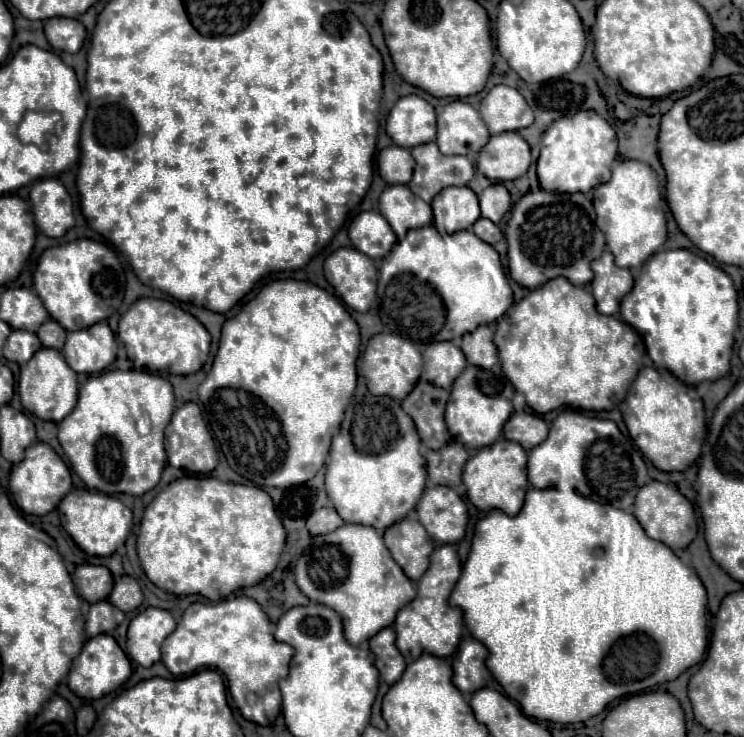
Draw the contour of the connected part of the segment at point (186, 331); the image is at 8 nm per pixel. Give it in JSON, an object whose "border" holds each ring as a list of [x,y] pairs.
{"border":[[[140,298],[120,318],[118,340],[124,344],[136,370],[174,370],[174,374],[198,372],[210,352],[210,334],[188,312],[168,300]]]}

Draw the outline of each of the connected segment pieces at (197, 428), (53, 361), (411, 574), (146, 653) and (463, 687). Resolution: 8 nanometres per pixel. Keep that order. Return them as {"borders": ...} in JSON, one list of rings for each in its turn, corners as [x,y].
{"borders":[[[[186,402],[184,406],[174,410],[174,416],[166,428],[166,454],[168,464],[174,468],[182,468],[186,472],[194,474],[208,474],[218,464],[218,454],[214,448],[214,440],[206,428],[206,422],[202,418],[202,412],[196,402]]],[[[40,348],[32,356],[32,360],[26,364],[24,374],[20,376],[18,394],[20,394],[22,406],[27,412],[42,420],[60,422],[76,406],[76,396],[78,396],[76,372],[72,372],[72,368],[68,368],[62,352],[58,352],[54,348]]],[[[404,518],[392,524],[384,532],[384,542],[410,580],[416,582],[428,570],[434,544],[416,518]]],[[[146,608],[128,626],[126,654],[132,662],[148,668],[160,660],[160,644],[174,632],[176,622],[162,608]]],[[[472,636],[460,642],[460,648],[452,660],[452,670],[454,670],[452,684],[462,694],[472,694],[486,686],[486,680],[490,676],[486,668],[486,656],[488,650]]]]}

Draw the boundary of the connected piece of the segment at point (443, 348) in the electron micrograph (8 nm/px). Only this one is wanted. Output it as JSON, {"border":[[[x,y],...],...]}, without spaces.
{"border":[[[434,342],[422,352],[422,380],[450,390],[452,380],[466,368],[466,358],[452,342]]]}

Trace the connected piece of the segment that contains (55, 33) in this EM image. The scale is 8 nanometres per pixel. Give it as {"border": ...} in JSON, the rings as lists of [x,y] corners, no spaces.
{"border":[[[52,18],[44,22],[44,32],[52,48],[78,52],[86,38],[86,28],[74,18]]]}

